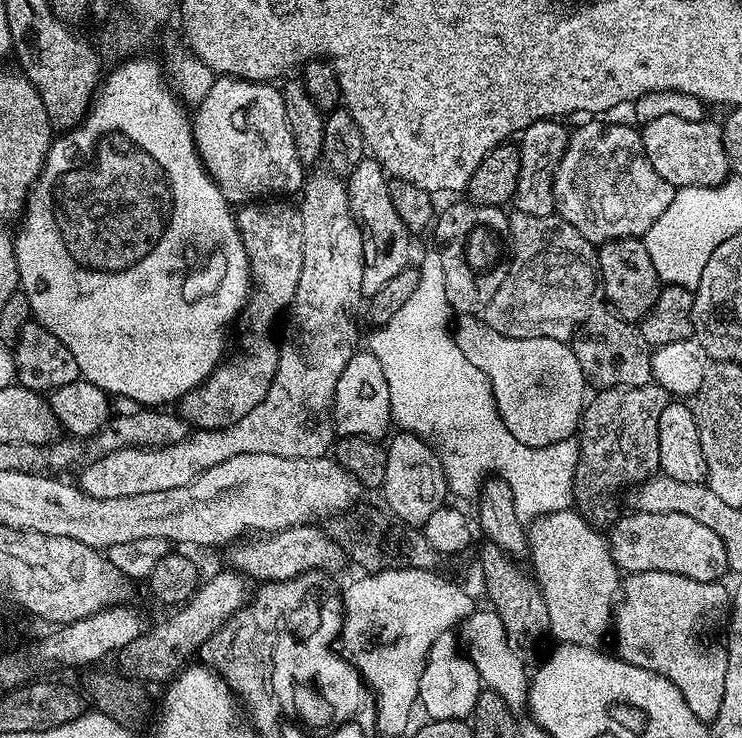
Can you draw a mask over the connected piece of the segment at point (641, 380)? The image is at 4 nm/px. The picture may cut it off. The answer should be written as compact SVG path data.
M593 306L590 314L581 322L580 327L572 333L571 346L582 374L593 389L637 388L653 383L651 356L653 349L642 338L639 327L631 320L624 320L611 307Z

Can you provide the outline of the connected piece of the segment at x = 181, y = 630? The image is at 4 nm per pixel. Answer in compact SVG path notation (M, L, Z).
M227 570L228 572L220 572L217 576L212 576L203 581L200 587L197 588L195 596L188 601L187 604L177 607L176 612L169 620L164 620L161 624L151 627L150 631L135 638L129 645L118 652L120 657L119 671L125 677L131 677L137 682L147 682L146 680L161 680L167 682L181 671L189 663L191 656L195 657L200 651L200 647L210 639L220 627L226 623L231 616L235 616L246 603L246 596L244 597L244 584L246 584L245 577L241 576L235 570Z

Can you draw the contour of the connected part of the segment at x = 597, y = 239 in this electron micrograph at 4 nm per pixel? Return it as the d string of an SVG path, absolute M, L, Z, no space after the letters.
M584 124L577 132L573 131L569 135L568 145L562 154L562 162L554 174L555 215L562 217L566 222L570 222L570 226L574 226L574 230L578 230L578 234L582 234L582 238L586 238L593 246L608 244L611 240L642 238L650 230L650 226L654 226L654 222L658 222L658 218L662 218L662 214L666 214L666 206L670 206L673 191L672 184L663 180L654 170L654 166L650 166L648 156L644 152L644 142L641 133L637 129L635 132L628 124Z

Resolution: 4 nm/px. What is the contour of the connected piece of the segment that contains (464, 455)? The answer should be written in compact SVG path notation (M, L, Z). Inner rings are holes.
M429 250L424 256L424 261L419 261L418 267L420 277L414 294L410 294L406 306L402 306L393 314L396 320L392 317L388 320L392 323L392 332L380 328L384 336L376 340L376 351L373 352L378 362L382 362L382 374L386 374L386 386L392 384L392 380L396 380L396 384L392 384L390 389L393 425L397 429L425 437L435 448L436 457L444 467L448 491L453 497L475 497L486 478L493 476L504 480L510 486L510 494L514 498L514 510L525 522L548 516L552 512L569 511L574 504L576 467L580 461L579 439L563 440L545 448L531 448L518 442L518 438L514 438L514 434L506 430L496 409L492 384L489 383L486 374L482 374L482 370L478 370L478 366L473 366L467 360L466 354L458 350L450 320L448 324L450 309L446 298L446 276L442 274L439 252ZM428 316L436 320L432 328L428 328Z

